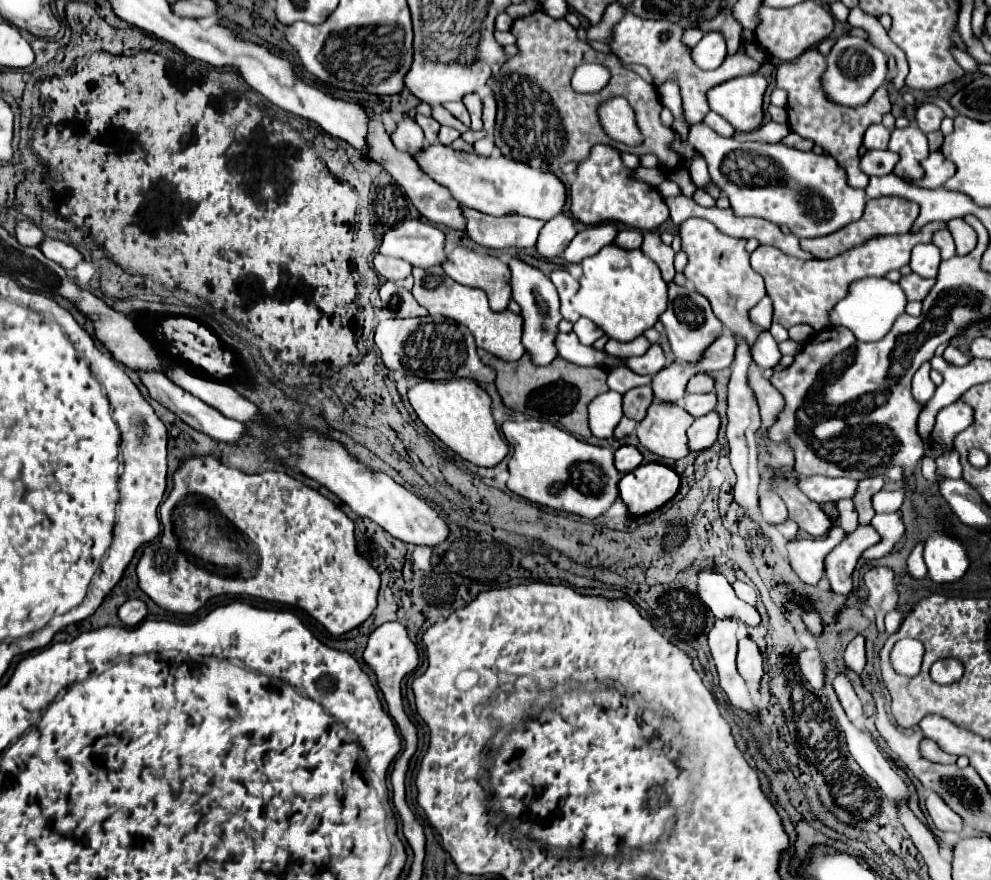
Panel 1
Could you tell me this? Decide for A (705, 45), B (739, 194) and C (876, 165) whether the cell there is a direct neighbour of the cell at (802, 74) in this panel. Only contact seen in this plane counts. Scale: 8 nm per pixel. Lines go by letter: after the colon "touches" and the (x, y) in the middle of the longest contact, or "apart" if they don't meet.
A: apart
B: touches (843, 170)
C: touches (861, 169)

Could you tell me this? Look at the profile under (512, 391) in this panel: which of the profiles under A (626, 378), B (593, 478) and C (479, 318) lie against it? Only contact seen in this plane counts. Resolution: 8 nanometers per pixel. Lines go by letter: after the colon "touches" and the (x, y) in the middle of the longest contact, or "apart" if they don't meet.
A: touches (606, 380)
B: touches (555, 425)
C: touches (498, 356)

